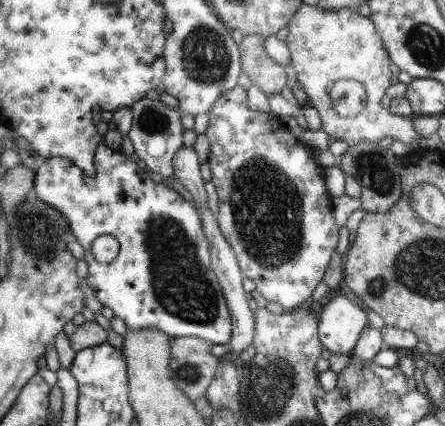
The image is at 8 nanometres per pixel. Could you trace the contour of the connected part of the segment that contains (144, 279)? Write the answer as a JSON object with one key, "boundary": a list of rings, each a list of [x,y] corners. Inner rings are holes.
{"boundary":[[[102,142],[97,148],[97,173],[90,176],[80,166],[76,166],[74,161],[66,157],[54,157],[48,161],[42,161],[37,173],[36,193],[39,199],[46,201],[49,205],[56,207],[59,211],[66,214],[66,218],[70,220],[72,230],[76,234],[77,241],[85,248],[86,261],[89,265],[88,283],[94,290],[96,299],[102,303],[104,307],[110,307],[114,311],[116,317],[124,320],[124,323],[132,331],[140,331],[140,329],[160,329],[164,331],[172,340],[178,337],[197,337],[210,341],[211,344],[228,344],[233,335],[232,314],[229,312],[228,302],[226,301],[224,290],[221,288],[220,279],[217,278],[216,271],[212,269],[212,254],[208,253],[208,238],[205,234],[205,226],[200,221],[198,211],[188,201],[182,199],[182,195],[178,191],[174,191],[172,187],[166,187],[164,183],[154,183],[150,179],[150,175],[138,167],[134,161],[130,161],[126,155],[112,151],[110,147]],[[100,235],[112,235],[116,237],[116,241],[120,243],[120,251],[118,256],[112,263],[98,263],[94,258],[94,239]]]}

